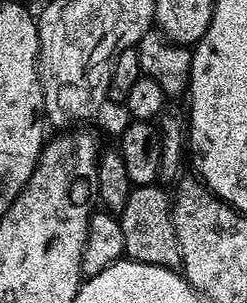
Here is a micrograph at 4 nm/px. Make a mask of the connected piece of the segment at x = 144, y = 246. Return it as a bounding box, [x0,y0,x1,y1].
[118,183,182,270]

